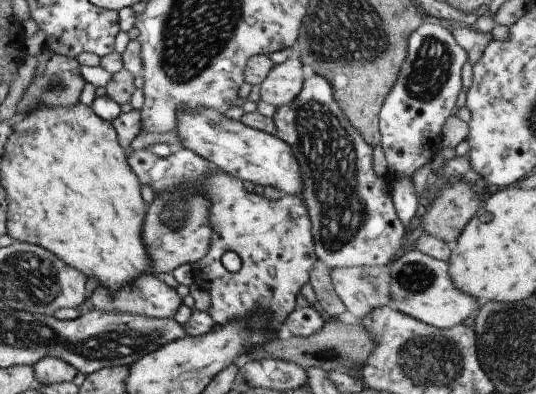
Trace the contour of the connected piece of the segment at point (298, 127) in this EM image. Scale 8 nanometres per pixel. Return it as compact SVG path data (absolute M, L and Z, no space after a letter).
M309 72L305 77L304 87L299 97L294 99L294 102L288 103L288 105L276 108L273 118L276 127L278 127L278 133L276 133L276 135L280 136L280 139L283 139L292 147L295 151L296 159L299 159L300 162L300 171L302 171L304 180L304 193L302 193L302 198L307 203L308 211L311 214L312 231L315 236L315 250L320 261L324 261L331 269L352 266L389 266L395 260L394 257L396 257L396 253L400 251L400 247L402 247L402 220L398 217L398 211L396 211L390 174L378 177L378 175L374 173L374 157L372 157L374 147L372 147L372 143L369 144L367 140L364 139L363 135L360 135L360 131L352 125L351 120L348 119L343 108L340 107L340 104L336 101L335 88L332 87L331 81L324 75Z

